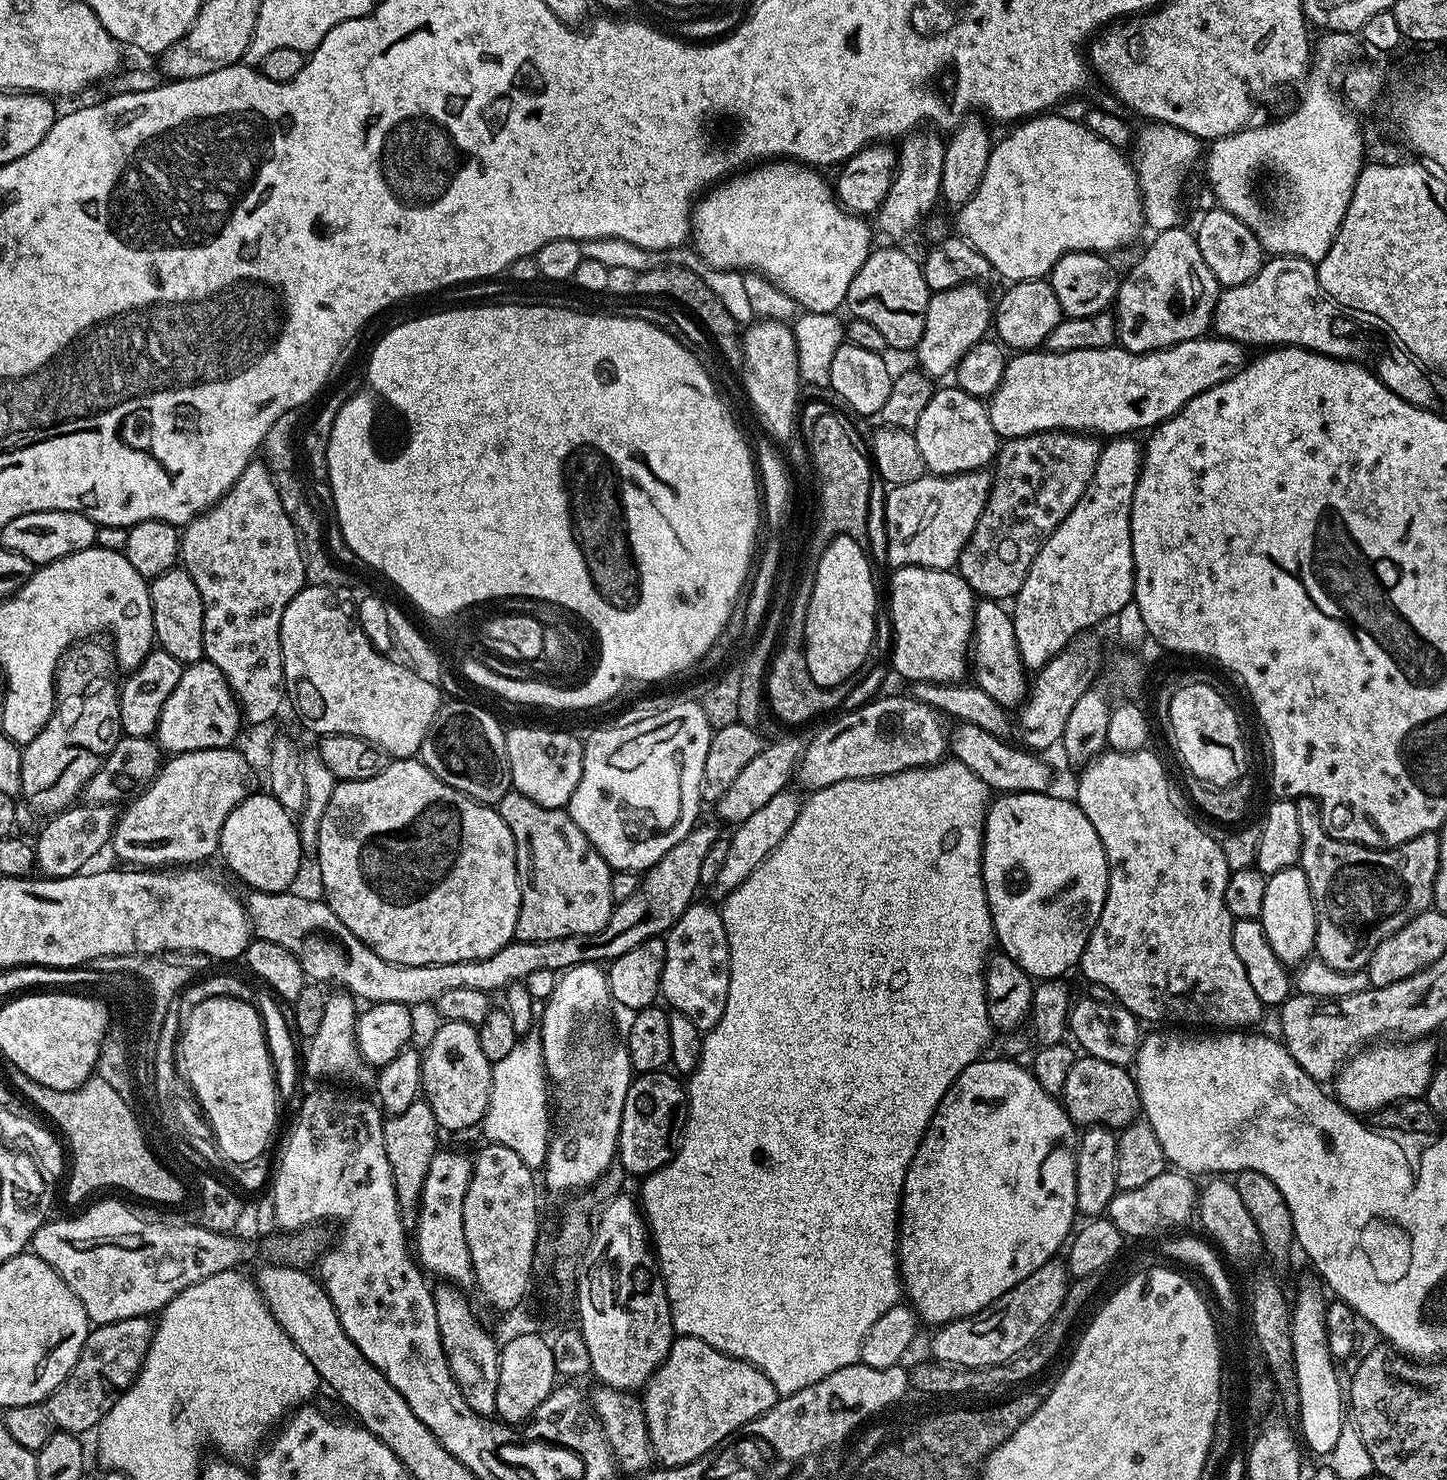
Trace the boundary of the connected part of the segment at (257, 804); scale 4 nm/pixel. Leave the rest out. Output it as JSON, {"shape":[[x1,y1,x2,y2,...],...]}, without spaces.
{"shape":[[249,794,220,827,219,855,249,889,257,892,286,892,300,872,300,829,293,813,287,812,270,794]]}

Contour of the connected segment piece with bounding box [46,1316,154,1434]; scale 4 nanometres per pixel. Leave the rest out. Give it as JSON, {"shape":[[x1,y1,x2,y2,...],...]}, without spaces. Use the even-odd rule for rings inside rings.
{"shape":[[135,1316,91,1329,78,1354,78,1362,50,1393,46,1407,53,1425,62,1432,91,1433,123,1392,136,1381,142,1362,152,1345,154,1324,149,1317]]}

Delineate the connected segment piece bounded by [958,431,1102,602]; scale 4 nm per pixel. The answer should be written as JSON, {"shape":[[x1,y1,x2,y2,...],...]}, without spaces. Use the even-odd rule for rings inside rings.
{"shape":[[1035,432,1030,436,1022,438,1014,438,1013,440,1004,440,999,445,998,451,994,457,994,471,992,472,992,489,988,495,986,506,982,510,982,514,978,518,978,526,974,526,974,534,970,534,970,538,966,542,966,546,962,550,959,558,958,571,960,577,967,582,977,597,985,600,994,600,997,602,1011,601,1017,594,1018,590,1022,590,1022,582,1026,582,1026,574,1028,568,1034,562,1034,558,1038,554,1040,545,1047,540,1048,535,1062,522,1062,518,1066,518,1066,514,1070,514,1070,510,1074,510,1074,502,1078,502,1078,498,1082,498,1082,490,1086,490,1086,486,1090,482,1090,478,1094,474,1094,466,1100,457,1102,444,1095,435,1081,434,1079,432]]}

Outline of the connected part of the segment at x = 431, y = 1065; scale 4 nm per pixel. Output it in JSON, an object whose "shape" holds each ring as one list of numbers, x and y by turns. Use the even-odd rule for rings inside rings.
{"shape":[[445,1020,439,1026,441,1028,433,1034,428,1049,423,1049,420,1058,422,1096,428,1101,430,1110,434,1110,434,1118,443,1131,445,1128,448,1132,464,1132,475,1124,477,1127,486,1114,493,1061,482,1054,477,1025]]}

